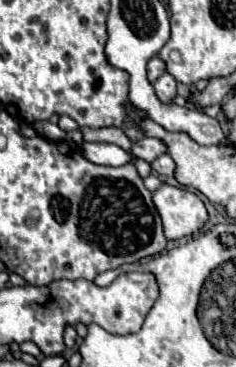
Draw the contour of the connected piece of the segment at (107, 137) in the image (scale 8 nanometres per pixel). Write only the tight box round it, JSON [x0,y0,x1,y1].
[81,127,131,153]

